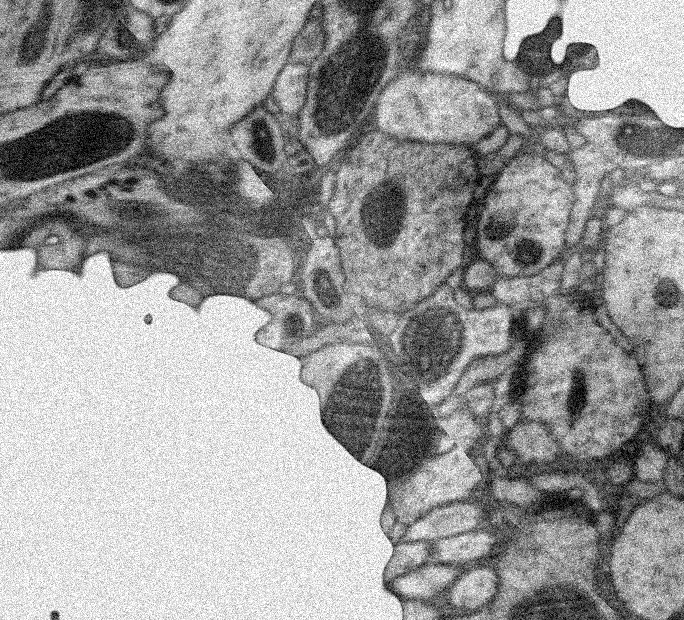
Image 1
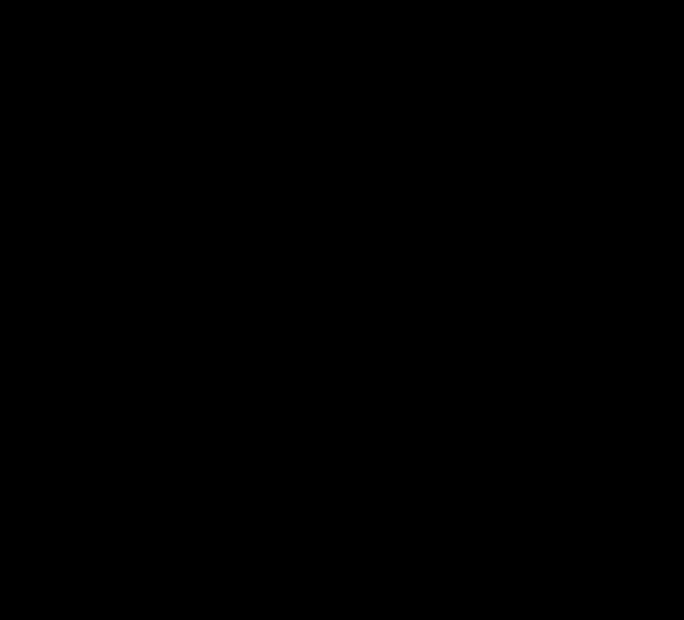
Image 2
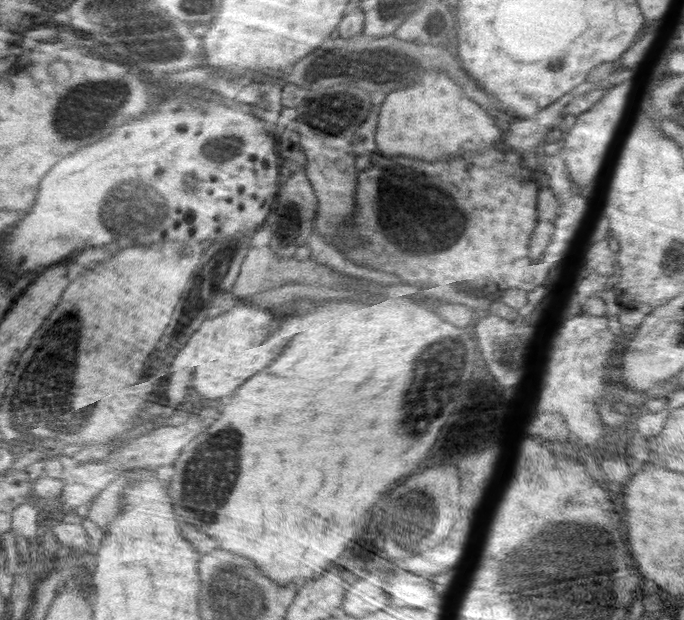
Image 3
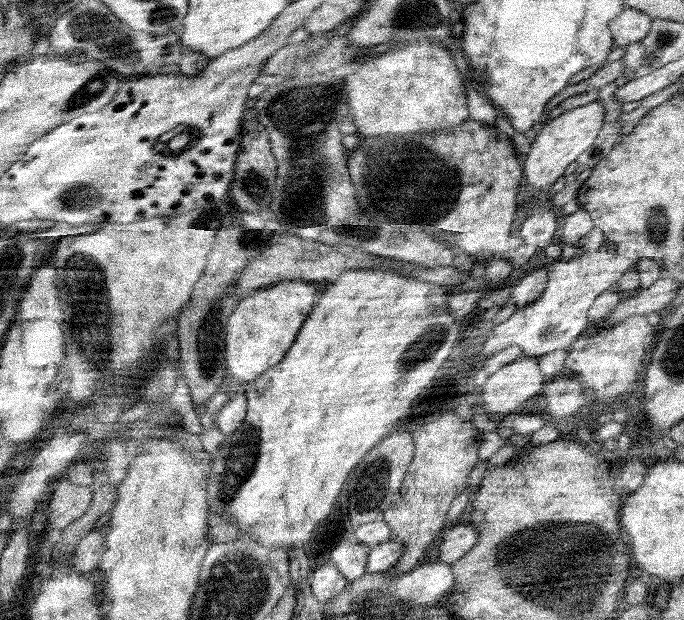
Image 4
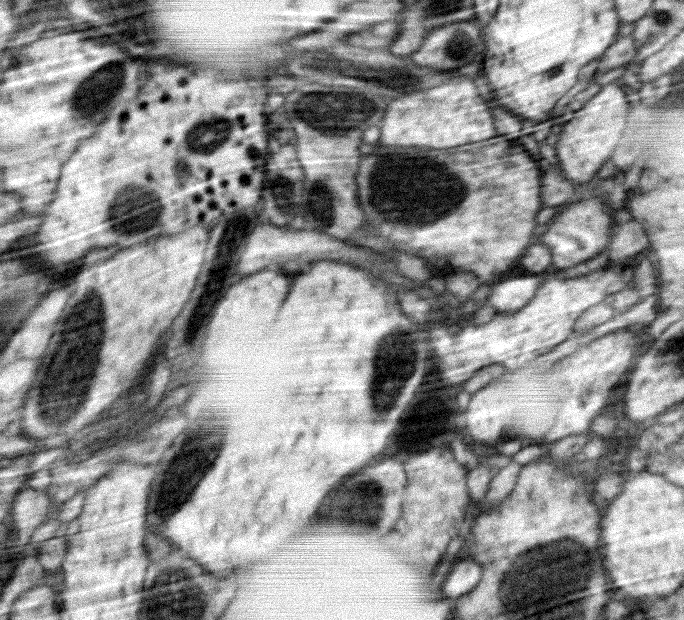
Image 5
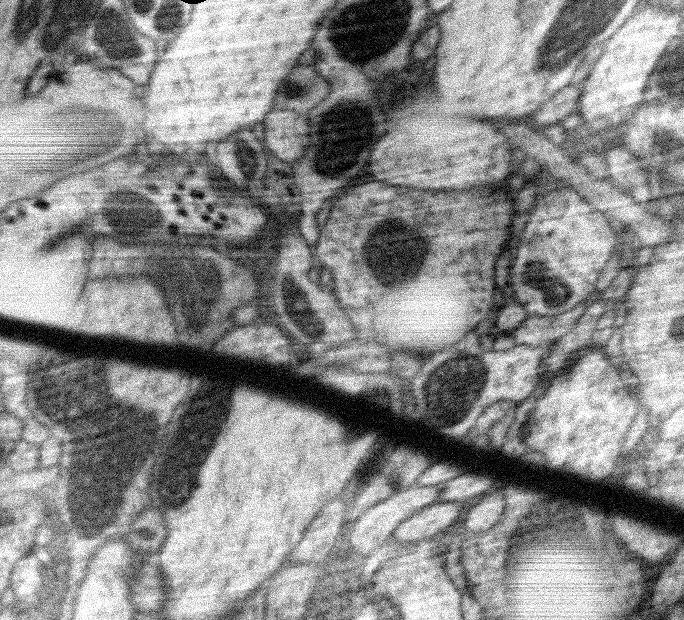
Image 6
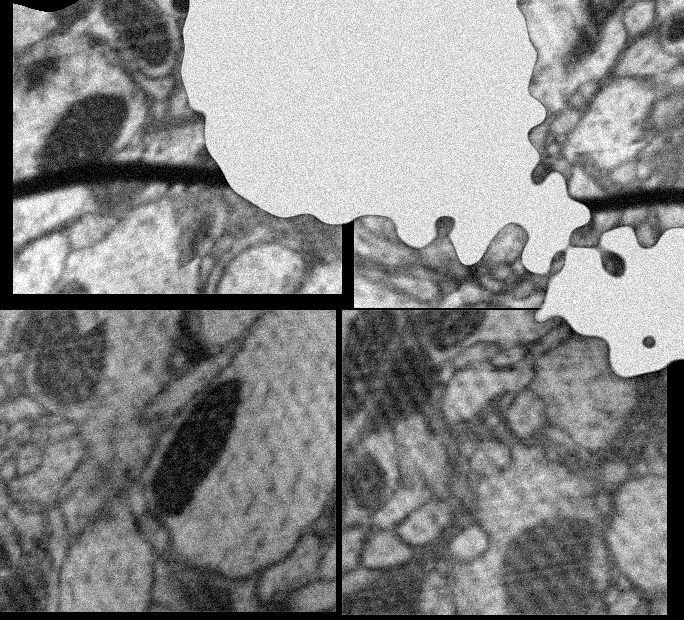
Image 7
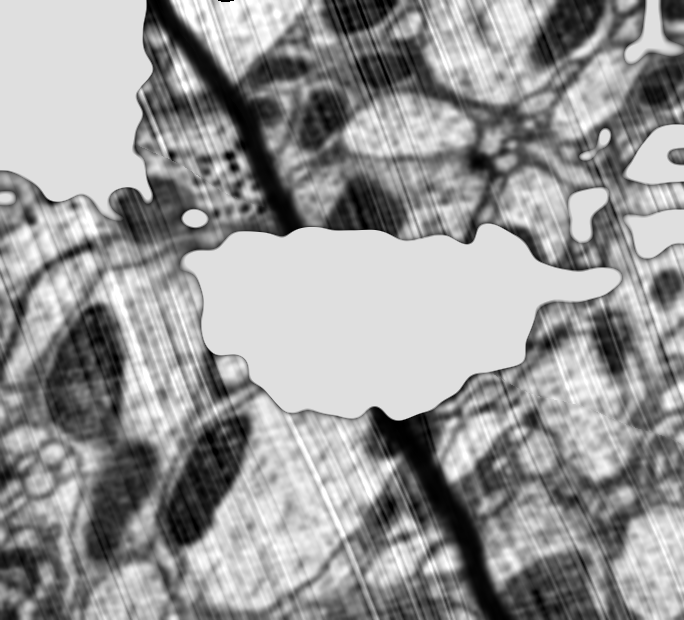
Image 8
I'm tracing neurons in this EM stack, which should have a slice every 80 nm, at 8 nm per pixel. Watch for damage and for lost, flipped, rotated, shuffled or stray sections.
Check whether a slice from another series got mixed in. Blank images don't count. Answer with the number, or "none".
none

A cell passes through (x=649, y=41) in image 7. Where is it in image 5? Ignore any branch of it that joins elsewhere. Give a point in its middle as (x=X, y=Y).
(x=624, y=50)

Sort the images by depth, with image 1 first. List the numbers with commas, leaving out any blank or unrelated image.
1, 6, 8, 7, 3, 5, 4

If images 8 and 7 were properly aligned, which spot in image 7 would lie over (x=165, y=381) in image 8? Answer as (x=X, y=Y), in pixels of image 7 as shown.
(x=148, y=352)

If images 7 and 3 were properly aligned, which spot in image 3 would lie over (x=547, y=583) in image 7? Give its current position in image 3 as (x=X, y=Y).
(x=563, y=596)

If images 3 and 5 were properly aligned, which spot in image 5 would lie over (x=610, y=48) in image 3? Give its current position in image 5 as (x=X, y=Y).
(x=594, y=51)

